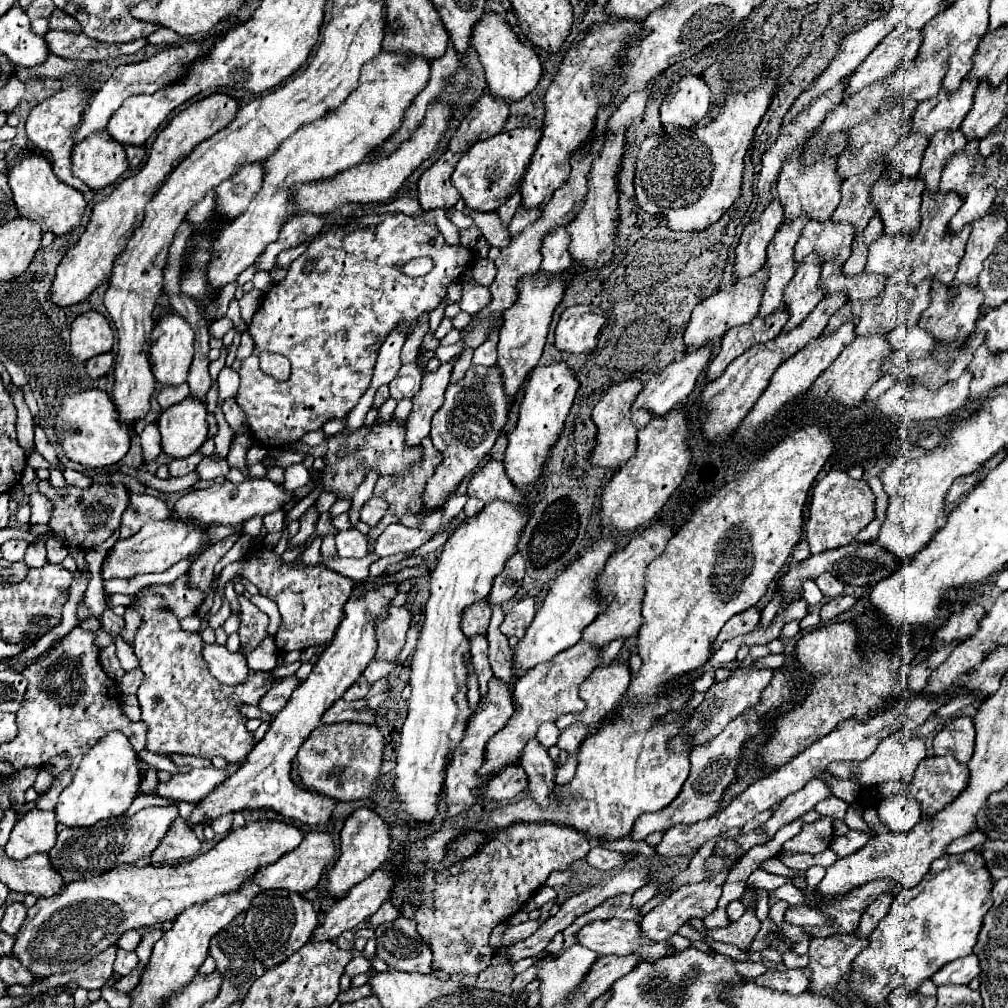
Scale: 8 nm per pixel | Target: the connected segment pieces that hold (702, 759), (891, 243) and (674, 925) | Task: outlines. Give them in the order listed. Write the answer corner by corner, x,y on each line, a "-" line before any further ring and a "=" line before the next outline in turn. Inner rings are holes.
774,671
774,679
770,681
770,685
762,691
762,699
756,707
752,707
750,711
746,711
744,715
736,717
734,721
728,723
728,727
722,731
722,735
714,737
712,741
708,741
706,745
702,747
694,747
690,751
690,763
692,763
692,769
690,769
690,775
688,775
688,783
684,783
680,795
668,805
664,807
664,811
656,811
656,813
644,813
640,815
640,819
634,821
634,827
630,831
630,839
632,841
644,841
650,833
654,831
666,831
674,825
680,825
680,823
696,823
696,821
702,821
702,819
708,819
710,815
716,813
718,809
718,801
722,799
722,793
724,789
728,787
728,783
734,779
734,773
736,773
736,765
738,765
738,757
740,757
740,749
742,749
742,743
756,735
760,731
760,717
766,715
768,711
774,711
776,707
780,707
784,701
792,699
794,691
792,691
792,683
790,683
790,677
782,671
=
928,191
922,193
922,225
920,231
914,239
904,239
904,235
882,235
876,243
872,243
870,247
870,255
868,255
868,263
864,267
864,273
870,275
882,275
882,277
890,277
894,271
900,269
912,269
914,271
914,261
916,261
916,271
914,271
914,283
922,283
924,279
938,279
942,285
952,287
954,275
958,271
958,265
964,257
964,247
970,235
970,227
966,225
962,229
962,233
958,235
946,235
948,233
948,223
954,217
954,213
958,211
958,207
962,205
962,199
954,193
950,195
928,195
=
704,879
702,883
694,883
694,885
682,885
676,891
672,891
670,897
666,897
660,905
656,905
652,911
648,911
640,923
642,927
642,935
652,939
652,941
666,941
668,937
672,937
690,917
700,917
704,919
708,913
712,913
718,905
720,893
722,893
722,883
724,879
716,879
716,883
712,883
712,879

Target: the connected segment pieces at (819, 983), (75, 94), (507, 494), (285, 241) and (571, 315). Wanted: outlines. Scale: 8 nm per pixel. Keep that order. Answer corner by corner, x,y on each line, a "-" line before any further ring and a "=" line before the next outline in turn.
852,935
836,937
812,937
810,939
810,993
830,993
838,981
848,973
852,959
868,945
868,939
856,939
=
68,87
66,91
60,91
58,95
46,99
46,101
42,101
42,103
38,103
38,105
30,111
28,121
26,121
26,135
28,135
28,139
30,139
38,149
42,149
44,153
50,155
50,161
52,161
52,165
54,165
56,175
58,175
64,183
72,185
74,189
78,189
78,191
82,191
82,193
86,193
88,187
84,187
84,185
80,183
80,179
72,177
72,171
70,171
70,151
72,151
72,145
74,145
74,141
72,141
72,131
74,131
74,127
78,125
78,121
80,121
84,109
88,107
90,97
92,97
92,93
86,91
86,89
82,89
82,87
=
488,461
470,479
468,497
478,497
482,501
504,499
508,503
520,503
522,493
518,493
512,481
506,477
502,461
=
300,213
294,215
282,229
280,235
274,243
270,243
266,247
266,251
262,253
262,257
258,259
258,271
270,271
276,263
276,255
282,249
306,243
308,239
312,239
312,235
318,235
324,229
324,221
326,215
314,215
314,213
=
592,305
568,307
556,325
554,345
568,353
588,353
596,347
598,335
606,325
604,311

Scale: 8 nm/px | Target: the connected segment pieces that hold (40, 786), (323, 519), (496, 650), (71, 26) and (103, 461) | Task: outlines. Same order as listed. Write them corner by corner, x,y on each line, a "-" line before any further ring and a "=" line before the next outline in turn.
40,769
38,777
36,777
36,781
34,781
34,789
36,789
36,793
38,793
38,795
44,795
44,793
50,789
52,781
54,781
54,775
48,773
48,769
=
322,513
320,517
318,517
318,523
316,523
316,529
314,529
314,533
312,533
312,537
308,537
308,541
306,541
306,545
304,547
308,547
316,537
324,537
324,535
334,535
336,533
336,529
330,525
330,513
=
492,605
492,619
488,625
488,643
490,643
490,663
492,663
492,671
498,679
502,679
504,683
514,683
510,681
512,677
512,657
514,651
508,643
508,637
500,631
500,623
504,621
504,613
500,605
=
56,9
52,13
52,17
50,17
50,29
60,29
60,31
68,31
68,33
80,33
82,31
80,23
72,15
68,15
68,13
60,11
60,9
=
100,389
80,391
64,397
56,415
56,435
58,443
64,447
64,453
88,469
100,469
118,463
130,449
130,427
120,423
120,413
112,397

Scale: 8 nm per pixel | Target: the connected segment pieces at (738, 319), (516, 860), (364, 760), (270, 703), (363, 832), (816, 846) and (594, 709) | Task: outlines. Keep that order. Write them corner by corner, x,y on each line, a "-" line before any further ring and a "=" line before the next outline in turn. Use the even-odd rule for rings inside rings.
762,269
756,275
752,275
752,279
740,279
740,283
736,283
736,287
730,287
726,291
716,291
712,297
708,297
700,305
696,305
692,311
692,319
684,331
684,345
688,349
700,349
712,341
720,341
732,327
750,323
758,315
766,275
768,275
768,271
=
514,823
512,827
504,827
484,835
486,841
478,847
478,851
462,861
456,861
448,867
434,869
430,863
422,863
416,857
396,859
394,861
394,885
390,903
400,911
400,915
414,919
418,923
418,935
432,949
432,967
436,973
444,977
450,975
478,975
490,965
494,949
488,945
488,937
492,929
500,923
506,923
512,915
516,915
528,899
548,881
554,869
566,869
578,859
584,859
590,851
588,839
564,825
556,823
=
334,723
314,729
308,739
300,745
300,777
302,783
334,801
354,801
354,799
372,799
378,807
390,809
396,803
394,789
384,787
382,781
382,755
384,755
384,737
376,725
366,723
-
340,767
338,775
332,775
330,769
=
294,675
284,677
276,687
272,687
272,689
268,691
268,695
264,695
264,697
260,699
258,709
260,709
262,713
276,715
276,713
288,703
288,699
290,699
290,695
292,695
292,691
296,689
298,683
300,683
300,681
298,681
=
372,807
356,809
346,819
344,829
340,833
340,857
328,873
328,891
334,897
342,897
356,883
360,883
372,871
376,871
388,859
388,853
390,853
390,827
388,827
388,823
=
820,817
814,823
804,823
802,831
784,843
784,851
792,853
822,853
830,847
834,823
830,817
=
612,663
608,667
594,669
580,685
580,697
586,701
586,709
574,715
572,723
596,723
606,717
628,691
630,667
624,663

